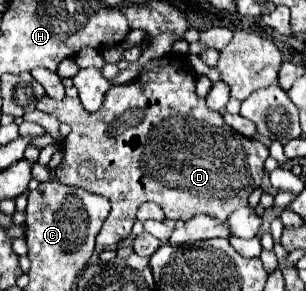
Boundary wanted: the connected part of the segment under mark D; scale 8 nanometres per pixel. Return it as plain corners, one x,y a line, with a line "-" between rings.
174,58
174,60
166,60
166,64
160,66
156,72
142,72
142,76
138,76
138,78
136,78
134,82
130,82
130,84
112,86
112,88
108,90
106,98
104,98
102,110
98,110
98,112
94,112
94,114
88,114
88,112
82,108
82,104
80,104
78,98
54,100
54,98
50,98
50,96
42,96
42,98
38,100
38,110
44,110
44,112
56,116
60,122
70,124
70,128
72,128
72,132
70,132
70,134
64,138
64,142
62,142
62,154
64,154
64,158
62,158
60,166
56,168
56,178
58,178
58,182
62,182
62,184
66,184
66,186
78,186
78,188
82,188
82,190
86,190
86,192
104,196
104,198
108,198
108,200
112,202
110,222
104,222
104,226
102,226
98,238
96,238
96,244
98,244
98,246
116,246
118,242
122,242
122,240
130,234
130,230
132,230
132,222
136,220
136,210
138,210
138,206
140,206
142,202
146,202
146,200
158,202
158,206
162,206
164,214
166,214
168,218
172,218
172,220
180,220
180,218
182,218
182,220
190,220
190,218
196,216
196,214
206,214
206,216
216,216
220,222
226,222
228,214
234,212
234,210
240,208
240,206
246,206
246,204
248,204
248,196
260,186
260,180
262,180
262,176
264,176
264,160
268,158
268,148
266,148
264,144
260,144
258,140
254,140
254,138
244,138
242,134
238,134
236,130
232,130
230,126
226,126
224,120
222,120
222,116
218,116
216,112
210,112
210,110
206,108
206,100
204,100
204,98
198,98
196,92
194,92
194,88
196,88
194,72
192,72
188,66
186,66
186,70
184,70
182,62

